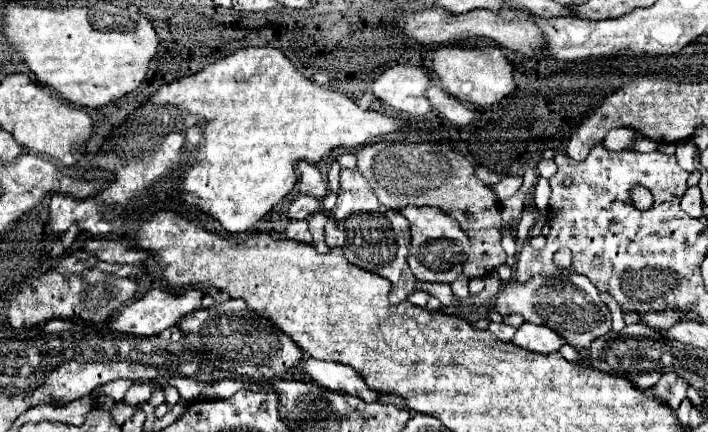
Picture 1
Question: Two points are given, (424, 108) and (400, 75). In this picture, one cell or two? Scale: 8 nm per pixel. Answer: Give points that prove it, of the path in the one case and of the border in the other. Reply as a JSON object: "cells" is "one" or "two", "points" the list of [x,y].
{"cells":"one","points":[[404,104]]}

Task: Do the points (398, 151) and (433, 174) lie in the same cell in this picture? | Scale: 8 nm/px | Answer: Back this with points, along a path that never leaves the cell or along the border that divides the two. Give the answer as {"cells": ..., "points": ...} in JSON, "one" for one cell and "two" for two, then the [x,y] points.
{"cells":"one","points":[[416,162]]}

